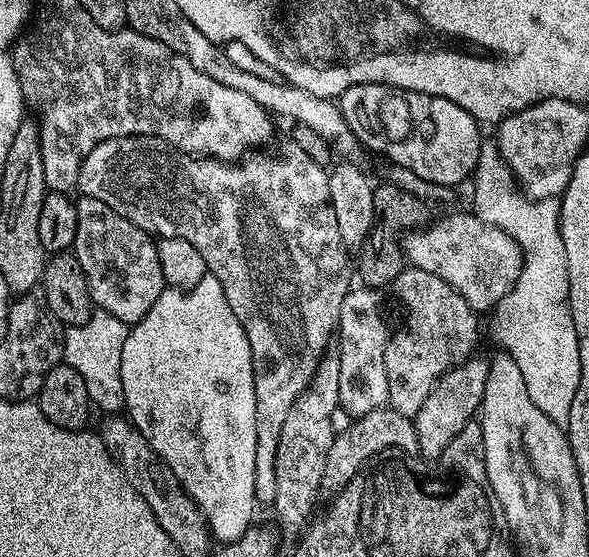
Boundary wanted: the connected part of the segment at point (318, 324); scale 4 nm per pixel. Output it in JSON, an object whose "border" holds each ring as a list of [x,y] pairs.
{"border":[[[121,136],[100,142],[86,155],[84,162],[78,168],[76,188],[81,195],[104,202],[104,206],[120,214],[120,218],[128,218],[128,222],[132,222],[140,230],[149,232],[155,237],[184,238],[184,242],[200,250],[200,258],[204,258],[207,273],[220,278],[220,286],[224,286],[224,298],[228,306],[232,306],[240,326],[244,326],[244,334],[248,334],[248,346],[252,350],[252,370],[256,390],[256,478],[254,479],[256,494],[254,498],[259,505],[270,506],[276,498],[276,446],[280,442],[280,430],[284,426],[284,418],[288,418],[288,410],[292,410],[292,402],[296,402],[296,398],[300,398],[300,394],[309,386],[318,361],[331,347],[332,337],[338,326],[340,305],[344,303],[344,298],[352,287],[352,281],[350,281],[350,276],[352,280],[352,260],[340,238],[340,230],[336,226],[336,210],[332,210],[332,202],[328,194],[327,169],[321,164],[312,162],[312,158],[308,158],[308,154],[304,154],[304,150],[300,150],[300,146],[292,142],[286,142],[279,156],[258,155],[247,155],[241,162],[227,162],[179,152],[157,136]]]}

